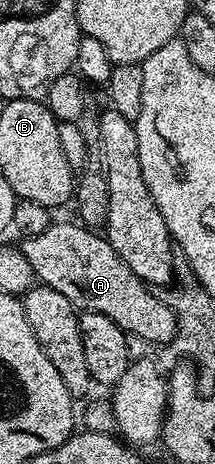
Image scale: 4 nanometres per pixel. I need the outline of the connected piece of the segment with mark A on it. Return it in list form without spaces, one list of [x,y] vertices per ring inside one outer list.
[[[74,221],[58,222],[47,226],[45,232],[22,239],[23,255],[29,264],[33,264],[36,279],[42,285],[61,292],[61,296],[80,311],[92,310],[101,316],[109,316],[109,320],[113,320],[113,324],[120,326],[123,333],[132,339],[156,342],[159,346],[166,342],[167,345],[174,343],[178,331],[176,311],[170,310],[155,295],[158,293],[132,272],[129,264],[115,254],[106,237]]]

